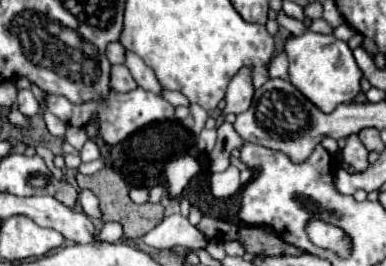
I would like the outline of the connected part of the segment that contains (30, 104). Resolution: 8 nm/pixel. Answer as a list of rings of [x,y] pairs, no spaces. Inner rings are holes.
[[[18,88],[18,94],[16,94],[16,108],[18,108],[24,116],[34,116],[34,114],[40,112],[38,100],[34,98],[32,90],[22,90],[22,88]]]

